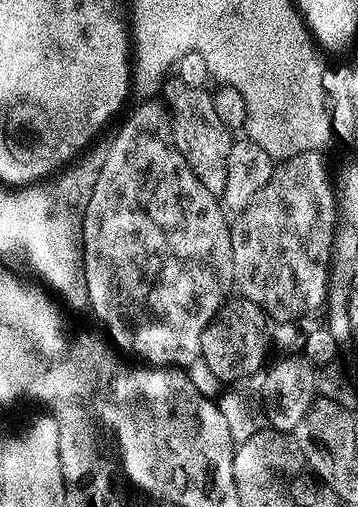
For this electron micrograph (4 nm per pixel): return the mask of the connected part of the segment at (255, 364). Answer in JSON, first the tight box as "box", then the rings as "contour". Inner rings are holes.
{"box":[201,298,268,381],"contour":[[[235,298],[219,308],[216,318],[201,335],[201,360],[206,363],[211,373],[222,381],[244,379],[255,372],[256,375],[263,368],[263,341],[266,341],[268,331],[265,313],[251,300]]]}

